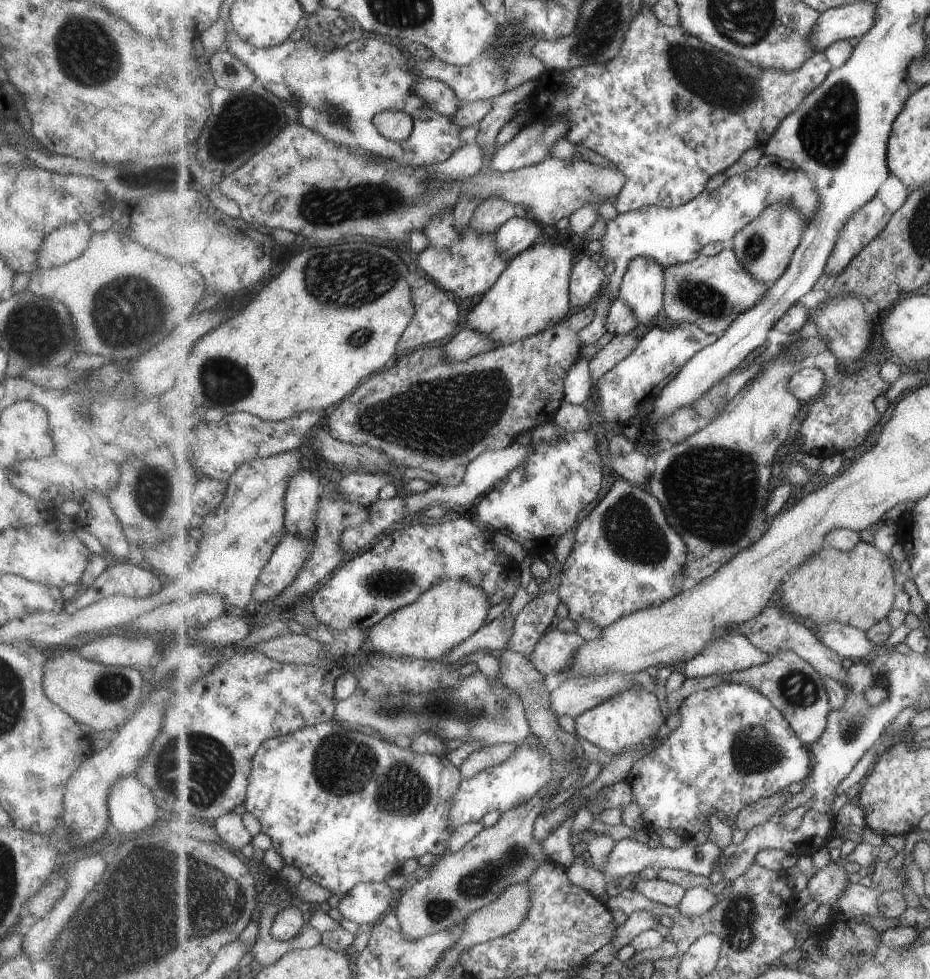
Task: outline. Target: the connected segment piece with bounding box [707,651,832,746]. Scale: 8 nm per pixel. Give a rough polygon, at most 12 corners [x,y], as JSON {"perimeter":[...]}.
{"perimeter":[[794,652],[713,675],[762,691],[808,746],[832,711],[826,682]]}

